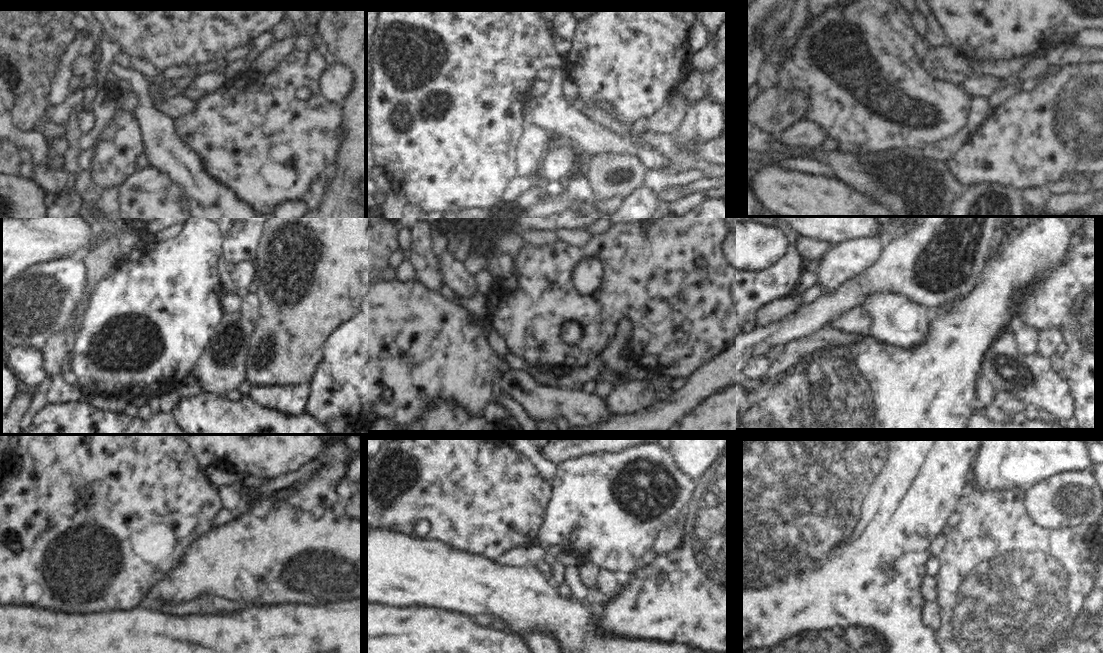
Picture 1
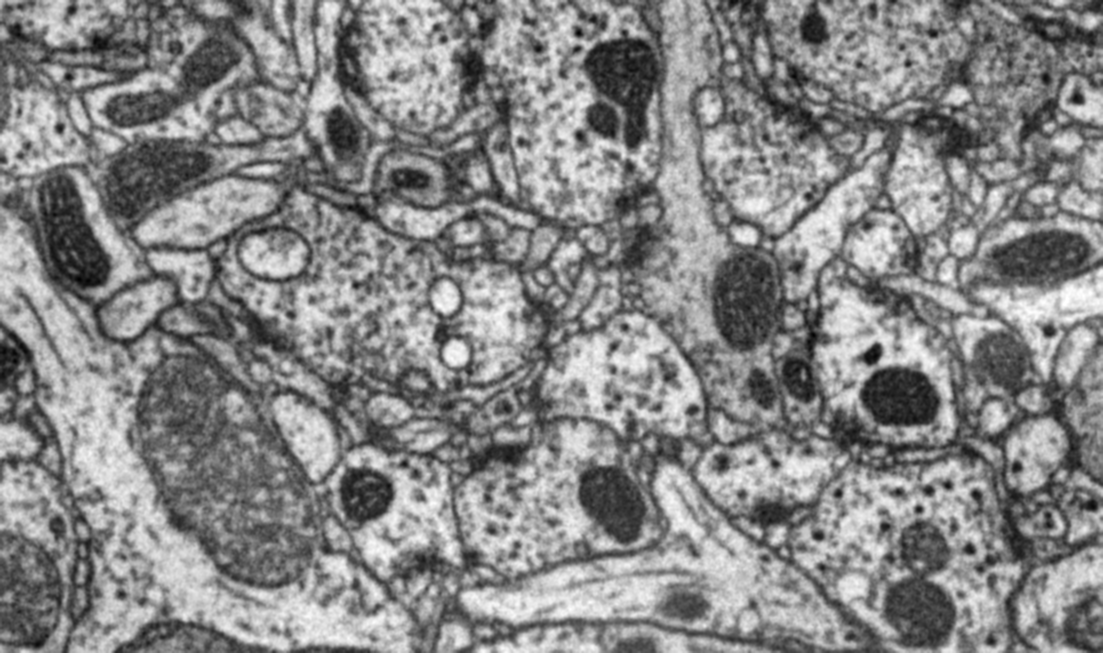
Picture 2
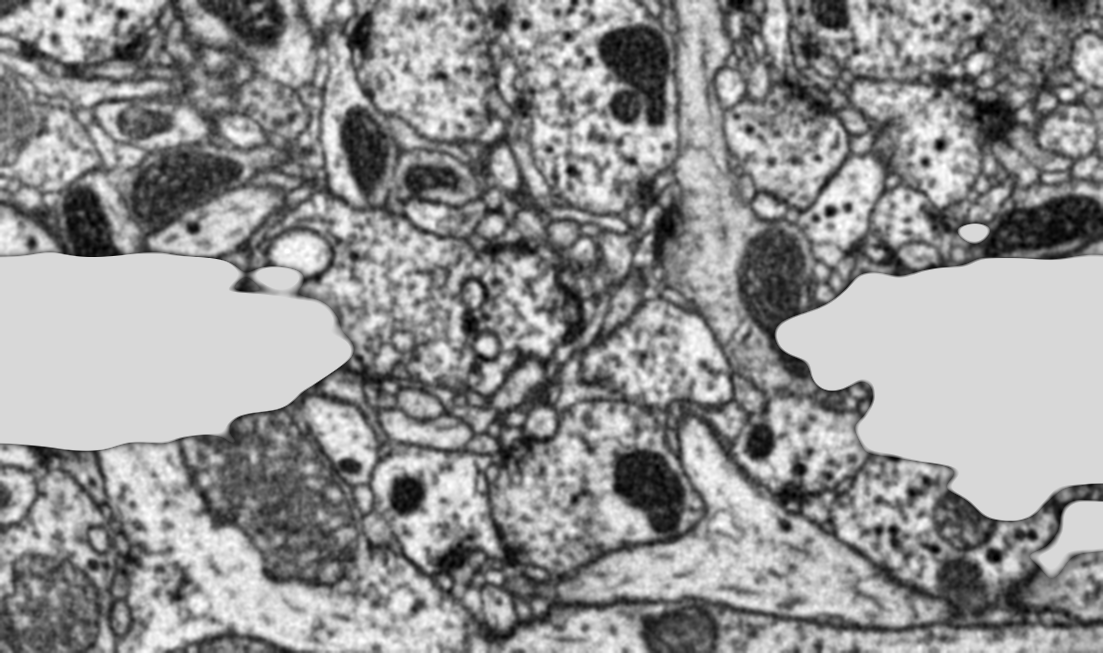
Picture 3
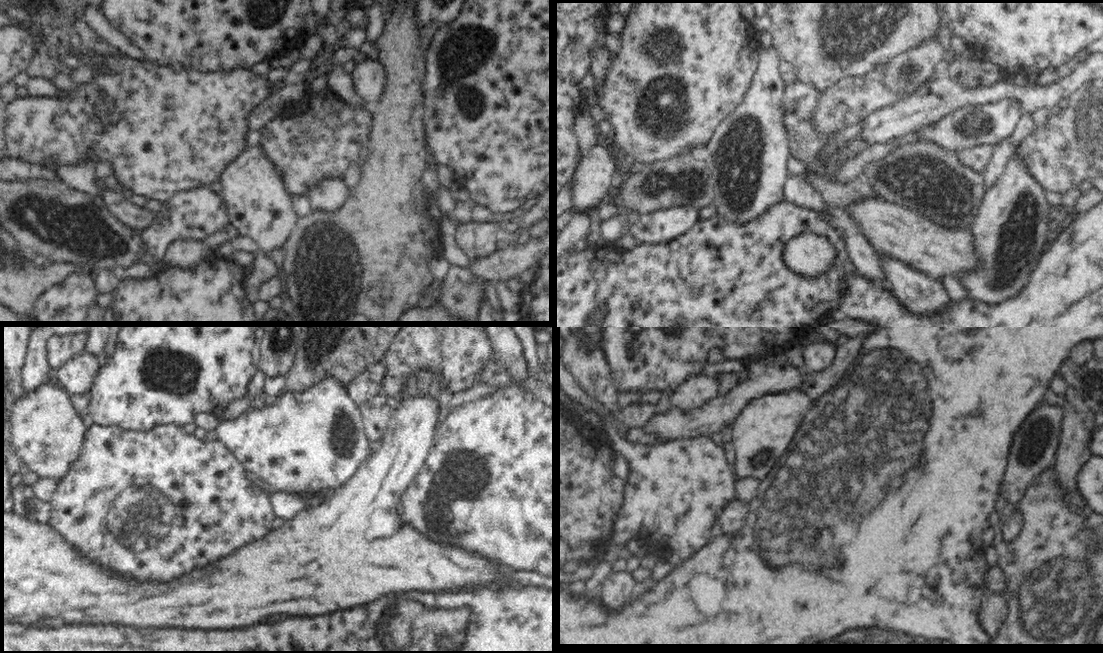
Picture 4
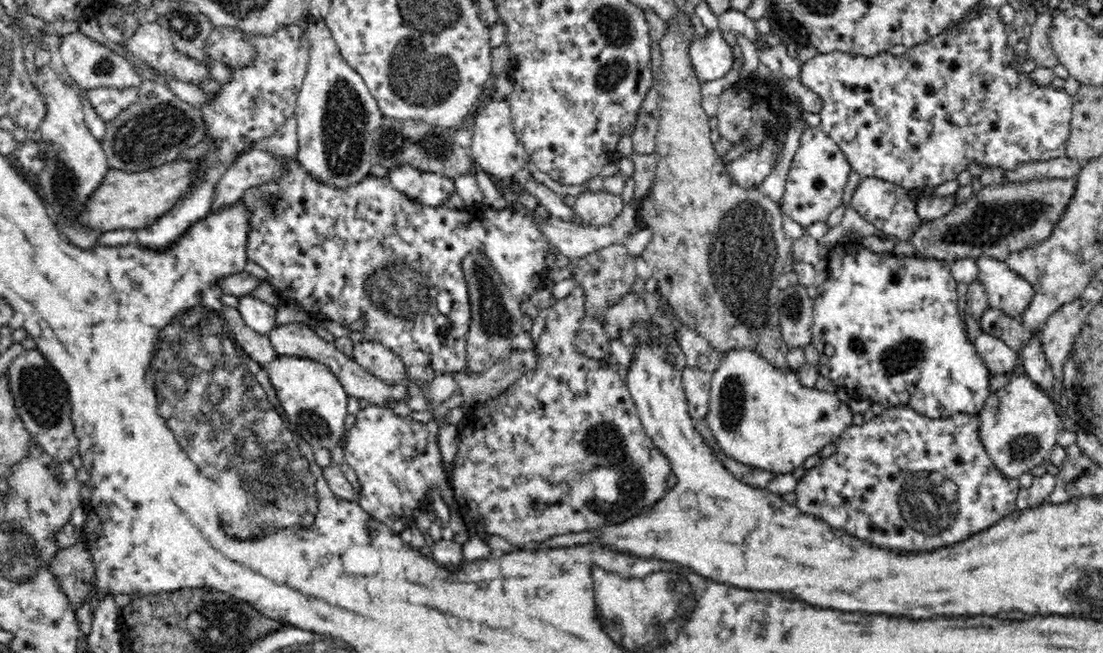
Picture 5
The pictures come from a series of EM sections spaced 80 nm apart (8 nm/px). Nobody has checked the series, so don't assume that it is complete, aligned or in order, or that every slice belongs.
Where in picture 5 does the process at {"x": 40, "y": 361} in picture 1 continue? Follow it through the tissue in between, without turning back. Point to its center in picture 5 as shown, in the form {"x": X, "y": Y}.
{"x": 1001, "y": 360}

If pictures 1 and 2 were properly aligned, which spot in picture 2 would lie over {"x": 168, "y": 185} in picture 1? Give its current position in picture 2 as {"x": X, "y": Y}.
{"x": 865, "y": 219}

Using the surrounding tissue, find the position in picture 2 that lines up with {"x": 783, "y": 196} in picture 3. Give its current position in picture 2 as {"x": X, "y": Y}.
{"x": 760, "y": 218}

